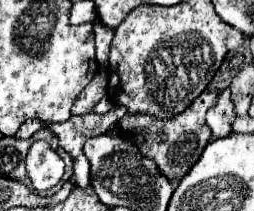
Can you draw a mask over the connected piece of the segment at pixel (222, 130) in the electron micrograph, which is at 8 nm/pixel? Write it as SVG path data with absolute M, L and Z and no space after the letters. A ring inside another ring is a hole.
M230 90L220 92L220 100L216 104L216 108L208 110L208 126L212 130L214 138L224 138L232 134L232 124L236 120L236 112L232 108L232 98L230 98Z

